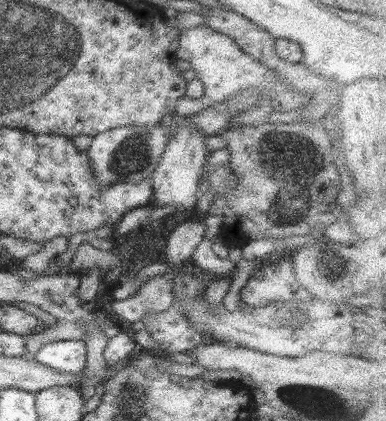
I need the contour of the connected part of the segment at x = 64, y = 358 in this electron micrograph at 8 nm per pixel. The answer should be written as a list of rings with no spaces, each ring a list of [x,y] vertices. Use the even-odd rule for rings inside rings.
[[[54,340],[44,346],[31,359],[52,367],[59,373],[82,373],[87,365],[84,340]]]

